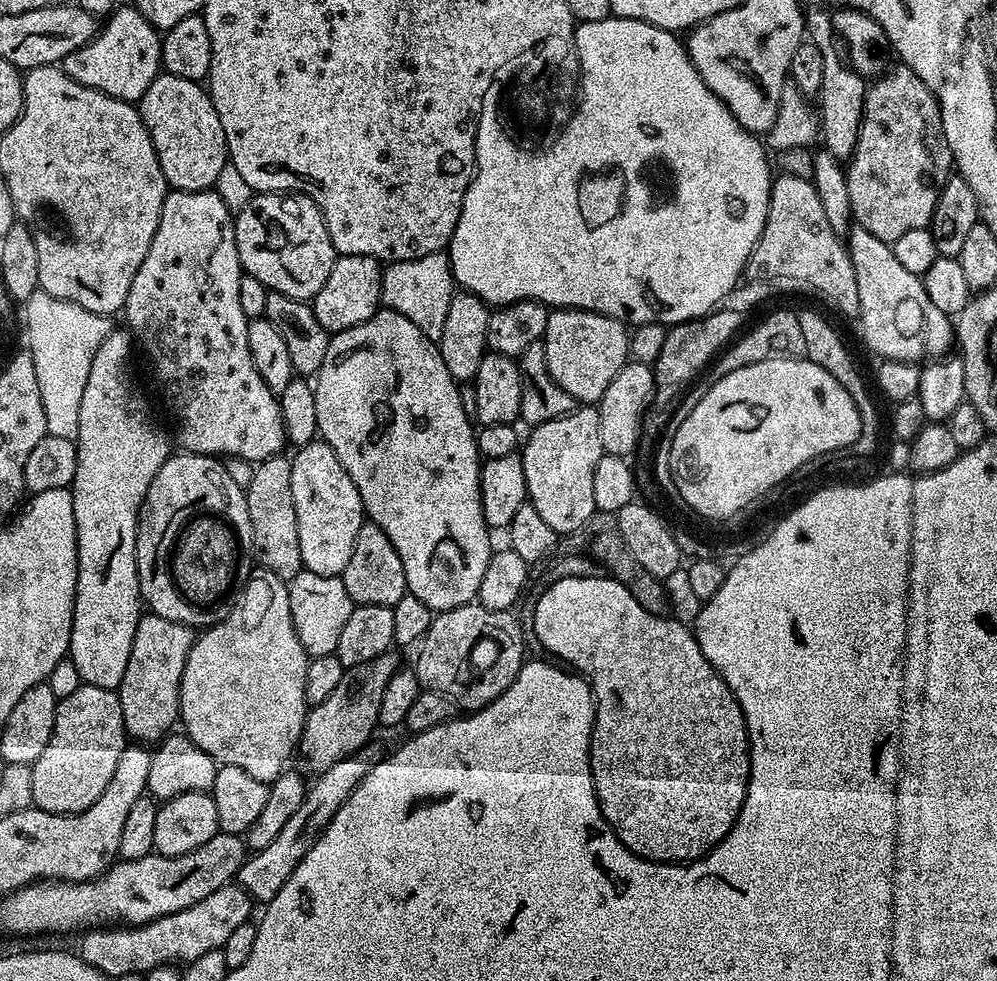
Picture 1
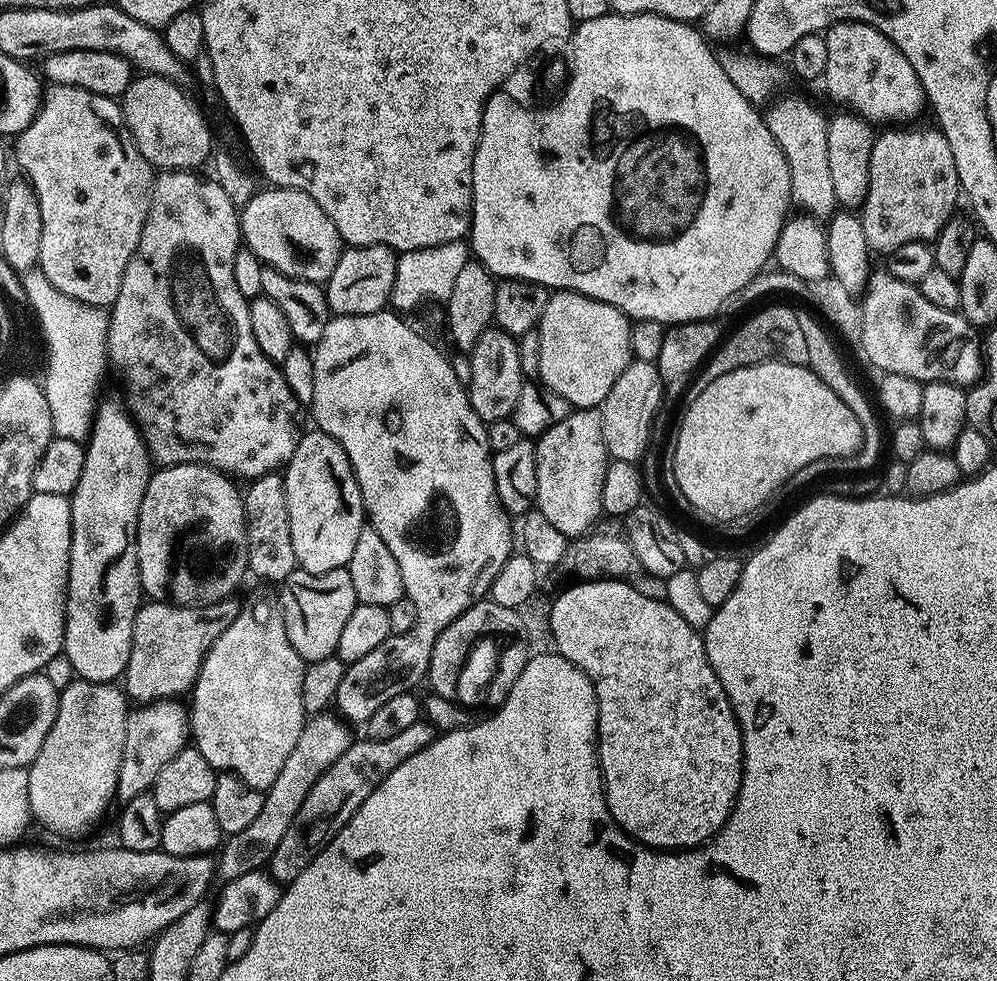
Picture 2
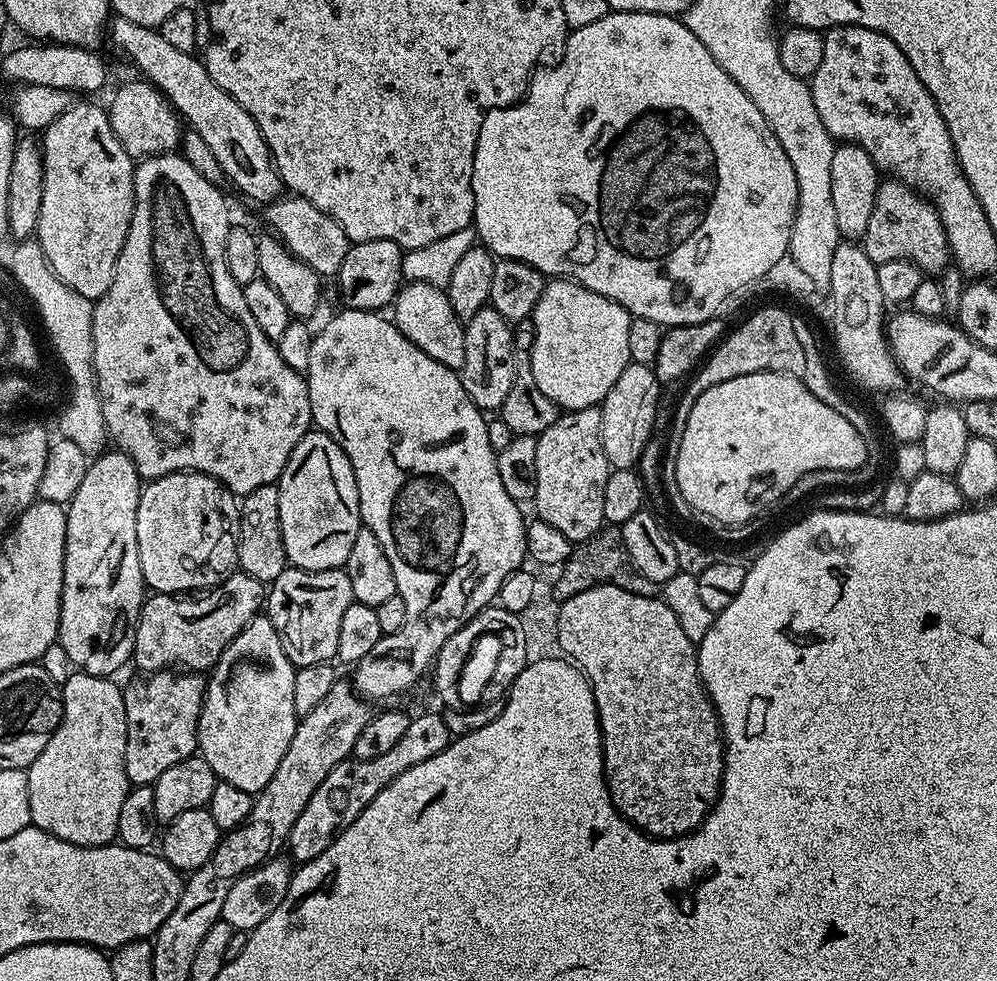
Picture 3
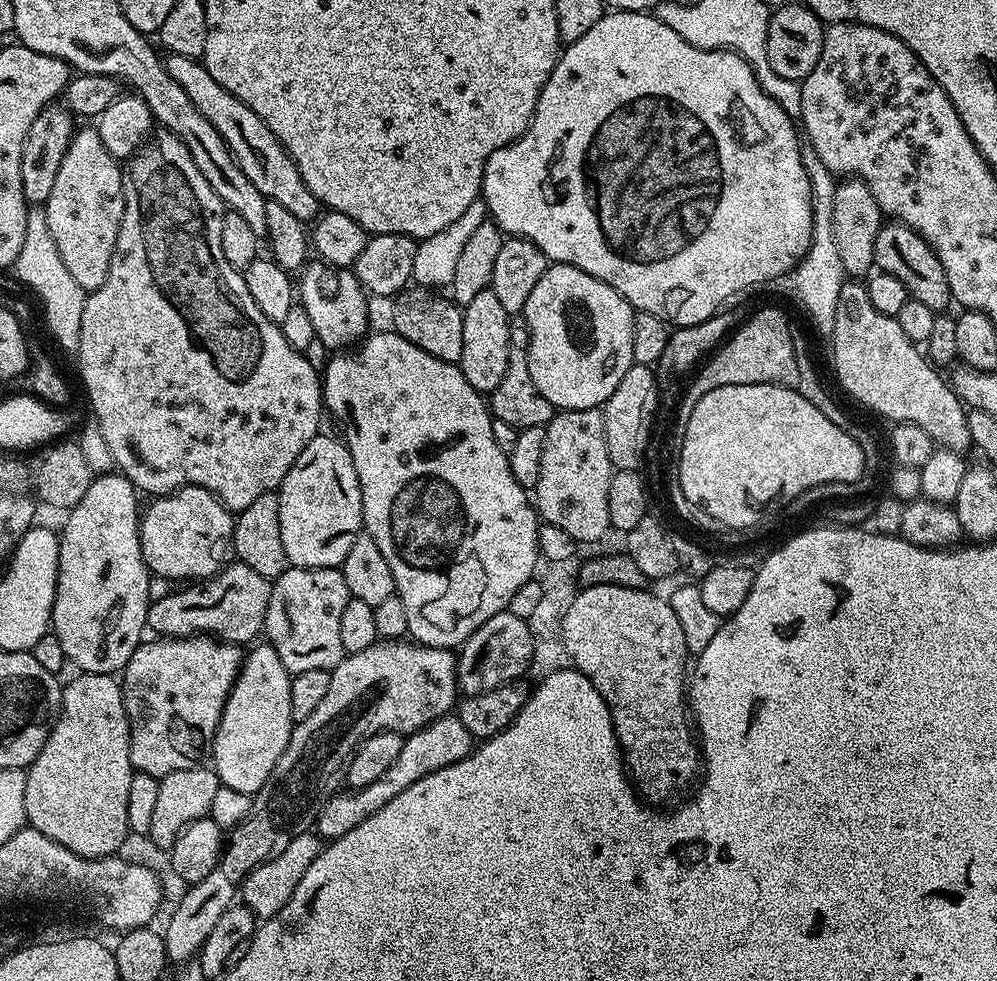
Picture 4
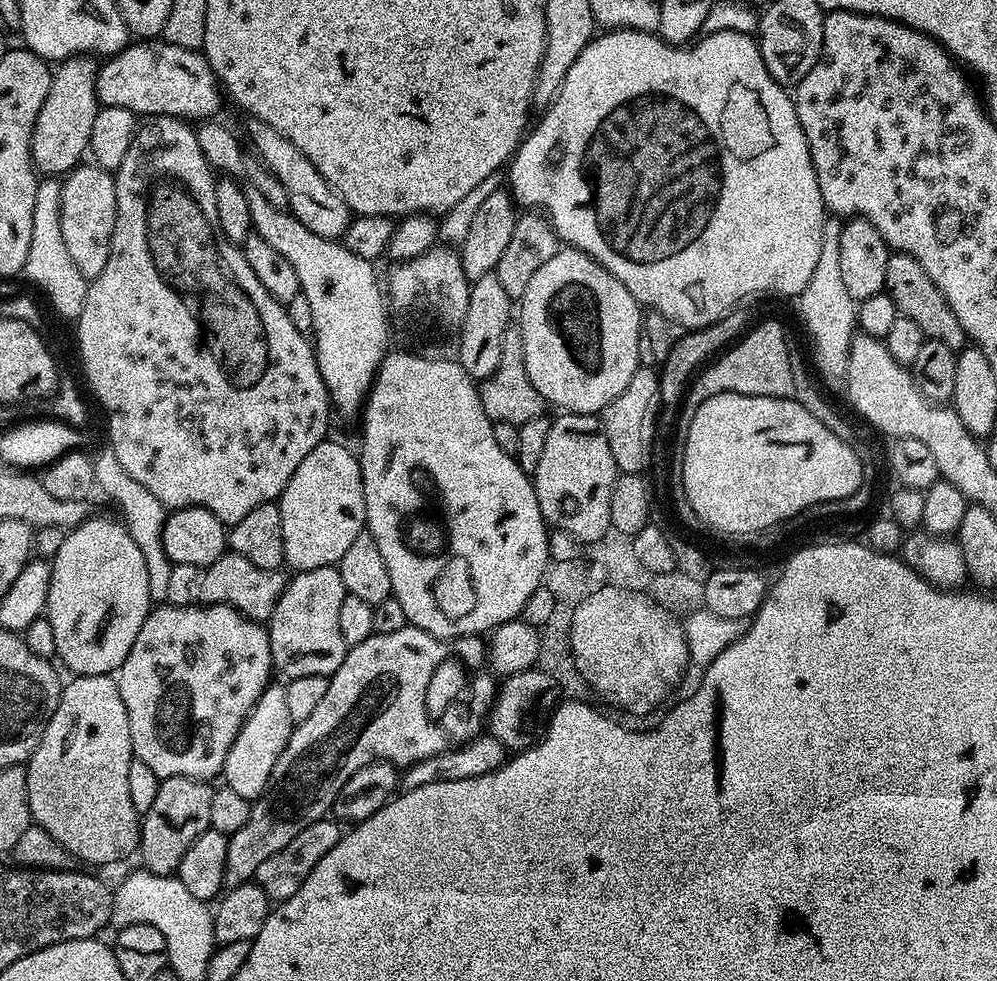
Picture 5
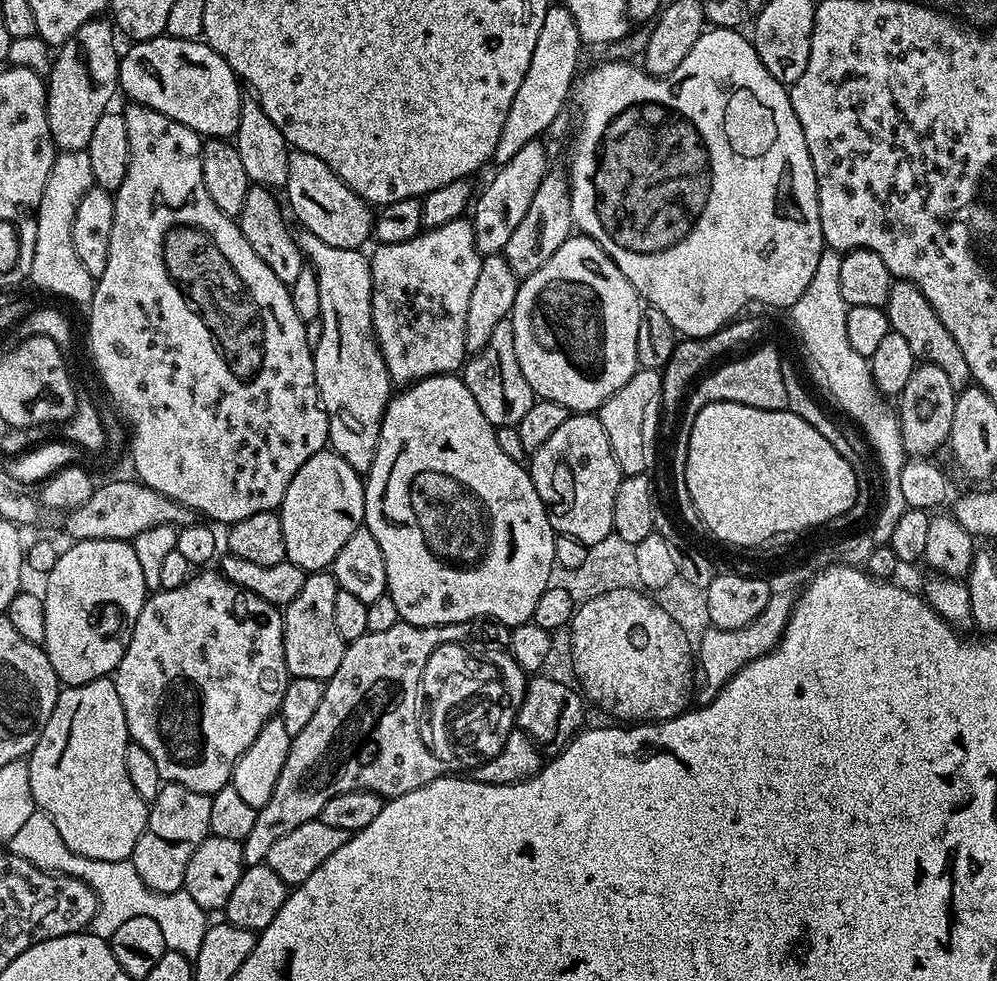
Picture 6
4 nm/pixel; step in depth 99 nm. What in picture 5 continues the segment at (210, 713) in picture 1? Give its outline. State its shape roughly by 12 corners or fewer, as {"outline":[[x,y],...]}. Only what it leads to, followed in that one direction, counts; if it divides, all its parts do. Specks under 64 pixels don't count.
{"outline":[[269,683],[226,754],[222,780],[253,802],[294,727]]}

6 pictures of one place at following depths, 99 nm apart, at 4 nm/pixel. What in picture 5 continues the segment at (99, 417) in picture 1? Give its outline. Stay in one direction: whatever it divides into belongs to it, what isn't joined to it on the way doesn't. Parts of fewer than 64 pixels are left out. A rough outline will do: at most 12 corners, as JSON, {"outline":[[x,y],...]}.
{"outline":[[119,519],[67,533],[46,619],[69,673],[126,662],[154,602]]}

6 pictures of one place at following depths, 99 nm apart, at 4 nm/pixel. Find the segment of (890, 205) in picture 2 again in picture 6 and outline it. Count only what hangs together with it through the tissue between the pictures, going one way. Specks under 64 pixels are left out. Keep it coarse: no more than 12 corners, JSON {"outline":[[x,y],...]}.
{"outline":[[896,280],[889,329],[917,361],[969,387],[966,357],[918,286]]}

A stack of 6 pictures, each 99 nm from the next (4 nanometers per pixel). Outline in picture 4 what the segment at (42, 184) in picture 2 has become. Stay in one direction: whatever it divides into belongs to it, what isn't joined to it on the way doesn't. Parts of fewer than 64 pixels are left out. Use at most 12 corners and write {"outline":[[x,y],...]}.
{"outline":[[73,131],[43,209],[85,293],[122,226],[121,161]]}

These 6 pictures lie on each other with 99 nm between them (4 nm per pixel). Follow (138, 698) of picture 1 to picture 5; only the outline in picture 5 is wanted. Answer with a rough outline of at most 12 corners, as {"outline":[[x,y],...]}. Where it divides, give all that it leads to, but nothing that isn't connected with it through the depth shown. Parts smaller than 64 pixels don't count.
{"outline":[[228,550],[203,569],[199,599],[272,619],[289,577]]}

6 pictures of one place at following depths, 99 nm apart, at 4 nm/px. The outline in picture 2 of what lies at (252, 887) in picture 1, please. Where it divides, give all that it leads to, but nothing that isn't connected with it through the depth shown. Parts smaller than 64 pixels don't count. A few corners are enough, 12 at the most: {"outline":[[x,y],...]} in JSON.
{"outline":[[422,718],[357,739],[316,780],[270,861],[287,886],[402,762],[431,744]]}

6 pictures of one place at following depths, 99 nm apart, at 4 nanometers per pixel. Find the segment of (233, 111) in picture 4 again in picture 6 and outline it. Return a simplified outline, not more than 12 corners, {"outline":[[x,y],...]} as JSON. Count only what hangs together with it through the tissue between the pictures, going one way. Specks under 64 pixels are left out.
{"outline":[[293,151],[286,185],[299,227],[363,249],[374,212],[322,158]]}

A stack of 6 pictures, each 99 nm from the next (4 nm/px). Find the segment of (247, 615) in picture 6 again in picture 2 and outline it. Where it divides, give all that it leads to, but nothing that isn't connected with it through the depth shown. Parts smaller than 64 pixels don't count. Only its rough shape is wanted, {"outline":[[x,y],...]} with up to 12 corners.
{"outline":[[157,700],[128,718],[133,788],[153,780],[190,740],[190,712]]}

